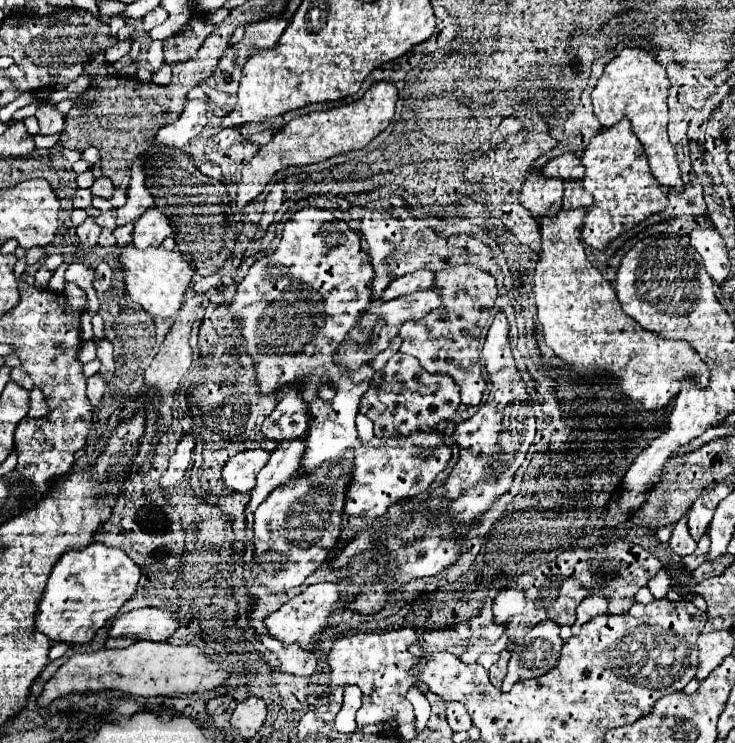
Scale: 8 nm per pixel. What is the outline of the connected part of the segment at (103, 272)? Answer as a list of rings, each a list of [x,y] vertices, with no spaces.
[[[105,262],[99,264],[97,268],[97,278],[93,282],[93,287],[96,292],[103,293],[107,291],[111,286],[111,268],[107,266]]]

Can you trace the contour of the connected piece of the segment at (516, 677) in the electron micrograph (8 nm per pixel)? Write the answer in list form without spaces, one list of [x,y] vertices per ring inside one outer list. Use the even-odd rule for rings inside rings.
[[[553,620],[539,622],[533,630],[527,632],[523,644],[513,650],[501,690],[509,692],[513,684],[553,670],[553,666],[557,666],[557,658],[561,656],[563,644],[565,642],[559,636],[559,626]]]

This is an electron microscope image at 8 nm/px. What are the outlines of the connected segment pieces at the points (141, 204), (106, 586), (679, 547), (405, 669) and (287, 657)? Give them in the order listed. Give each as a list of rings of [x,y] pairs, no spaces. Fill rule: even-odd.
[[[137,160],[131,170],[131,186],[127,188],[127,204],[117,208],[117,226],[125,226],[129,222],[137,222],[141,214],[153,206],[153,196],[145,186],[143,162]]]
[[[89,544],[83,550],[67,552],[55,564],[43,598],[39,602],[39,614],[35,628],[49,640],[65,644],[89,644],[97,630],[111,620],[117,610],[135,594],[141,568],[121,550],[105,544]]]
[[[681,518],[681,520],[675,524],[673,536],[671,536],[671,540],[669,540],[669,546],[671,546],[673,552],[679,554],[679,556],[689,556],[689,554],[695,552],[697,544],[695,544],[695,540],[693,540],[691,534],[689,534],[687,518]]]
[[[403,628],[395,632],[375,632],[375,634],[353,634],[335,640],[327,662],[331,666],[331,684],[349,686],[355,684],[363,692],[363,708],[357,712],[359,724],[377,724],[389,718],[397,718],[399,724],[413,722],[413,706],[405,698],[409,688],[415,684],[415,678],[409,676],[409,670],[417,666],[417,658],[409,654],[409,644],[417,642],[413,628]]]
[[[257,636],[265,648],[277,654],[281,662],[281,670],[295,676],[311,676],[317,670],[317,656],[315,652],[301,648],[301,646],[285,646],[271,636]]]

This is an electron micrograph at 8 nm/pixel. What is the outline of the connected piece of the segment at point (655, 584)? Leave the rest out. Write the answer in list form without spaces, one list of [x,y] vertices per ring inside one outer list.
[[[661,570],[657,574],[657,578],[653,578],[649,584],[647,584],[649,592],[657,598],[657,600],[663,600],[667,596],[667,592],[671,590],[671,576],[667,570]]]

